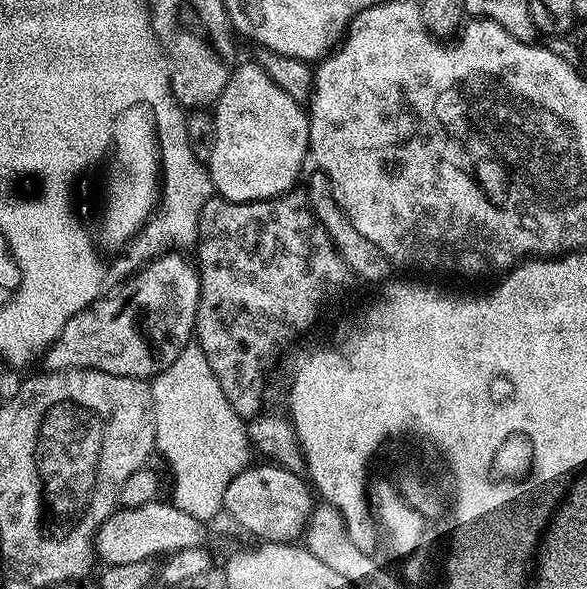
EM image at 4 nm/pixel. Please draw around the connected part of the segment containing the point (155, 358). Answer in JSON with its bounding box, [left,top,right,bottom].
[41,253,199,380]

